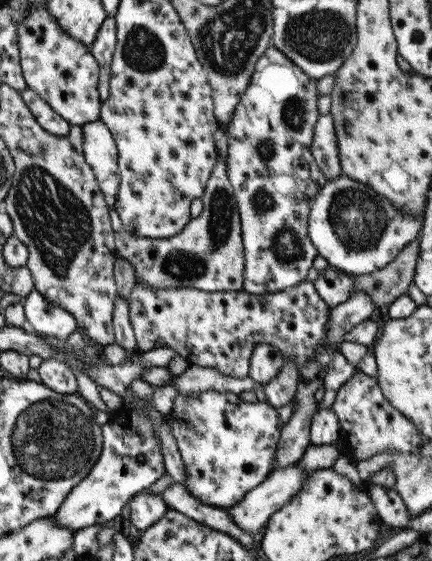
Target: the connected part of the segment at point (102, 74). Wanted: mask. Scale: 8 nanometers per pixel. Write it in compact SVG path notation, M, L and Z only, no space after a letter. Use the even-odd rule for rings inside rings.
M104 18L100 25L100 30L96 33L94 42L88 48L98 64L97 92L99 93L100 101L103 102L109 94L111 55L115 48L114 18Z

